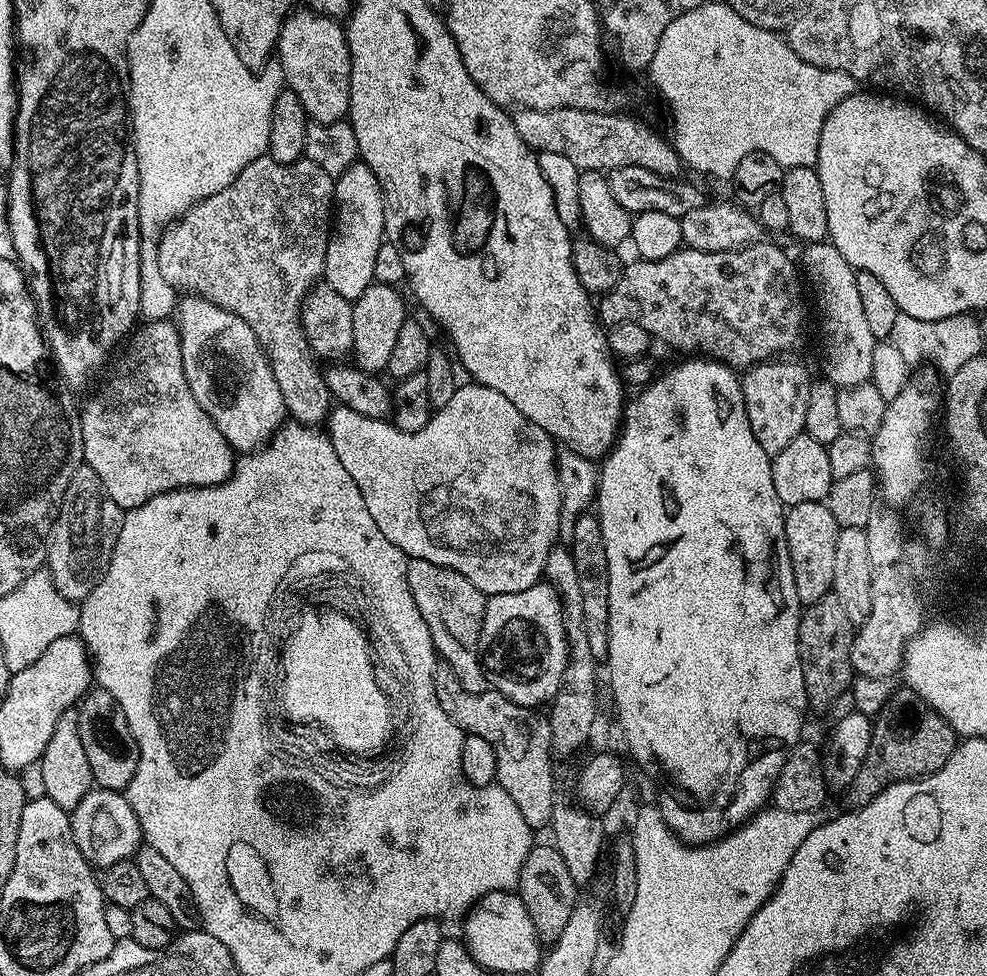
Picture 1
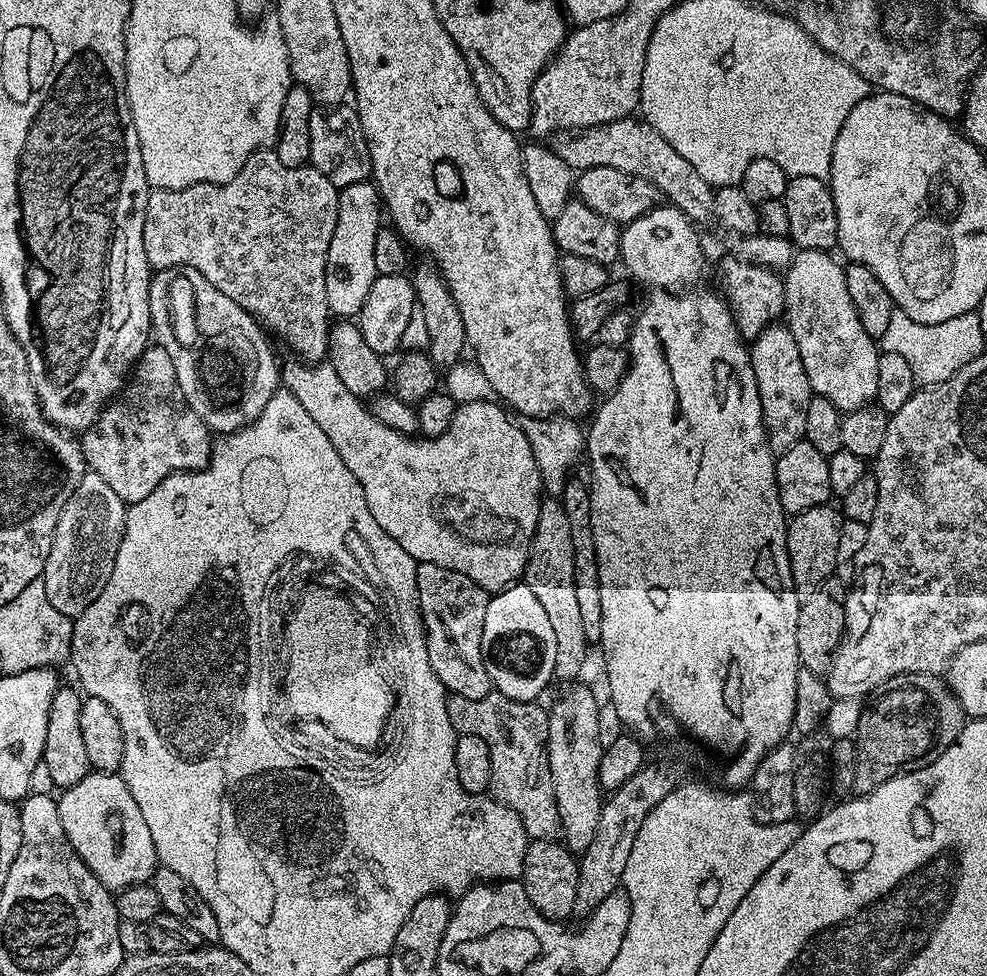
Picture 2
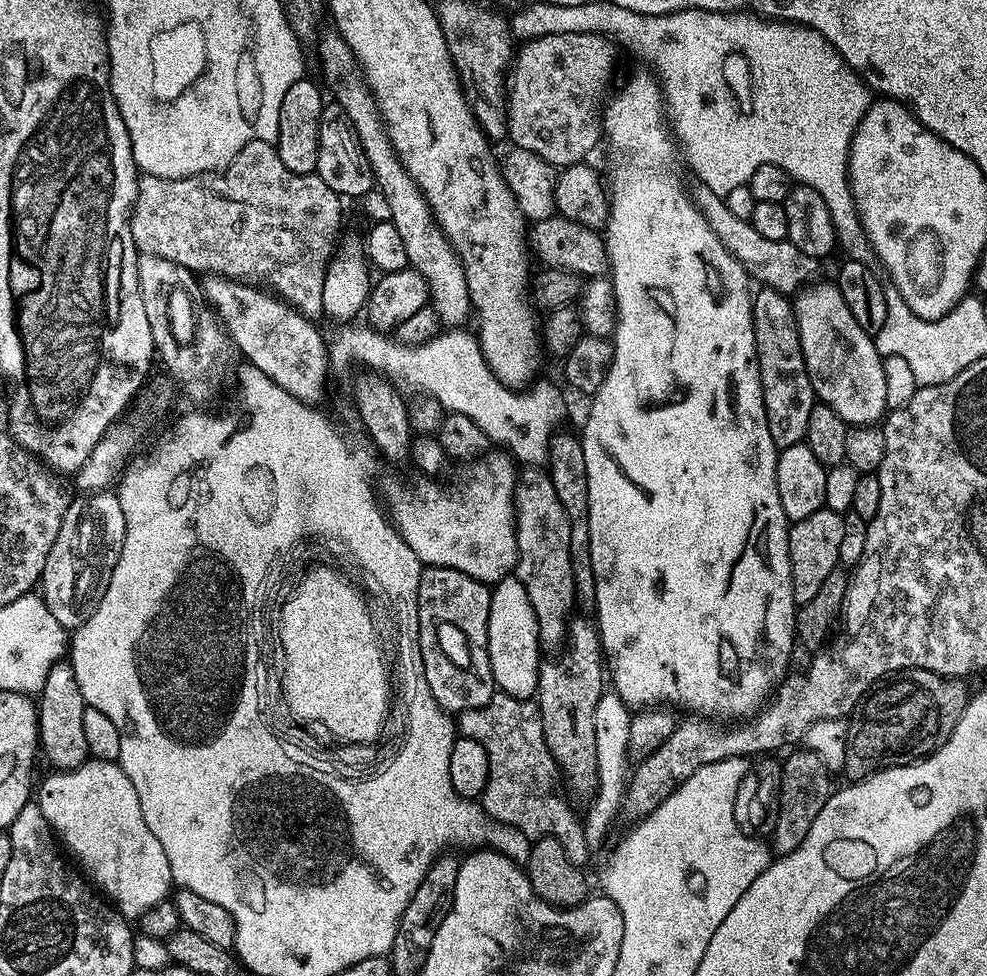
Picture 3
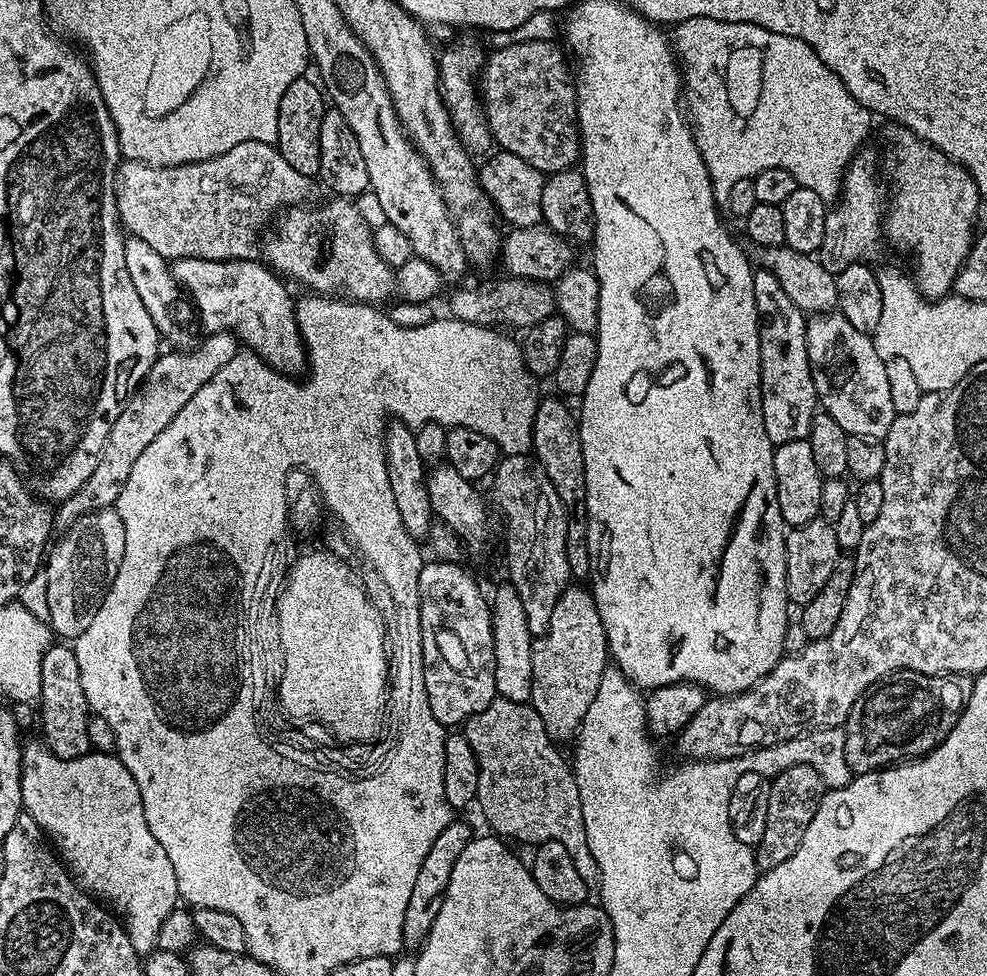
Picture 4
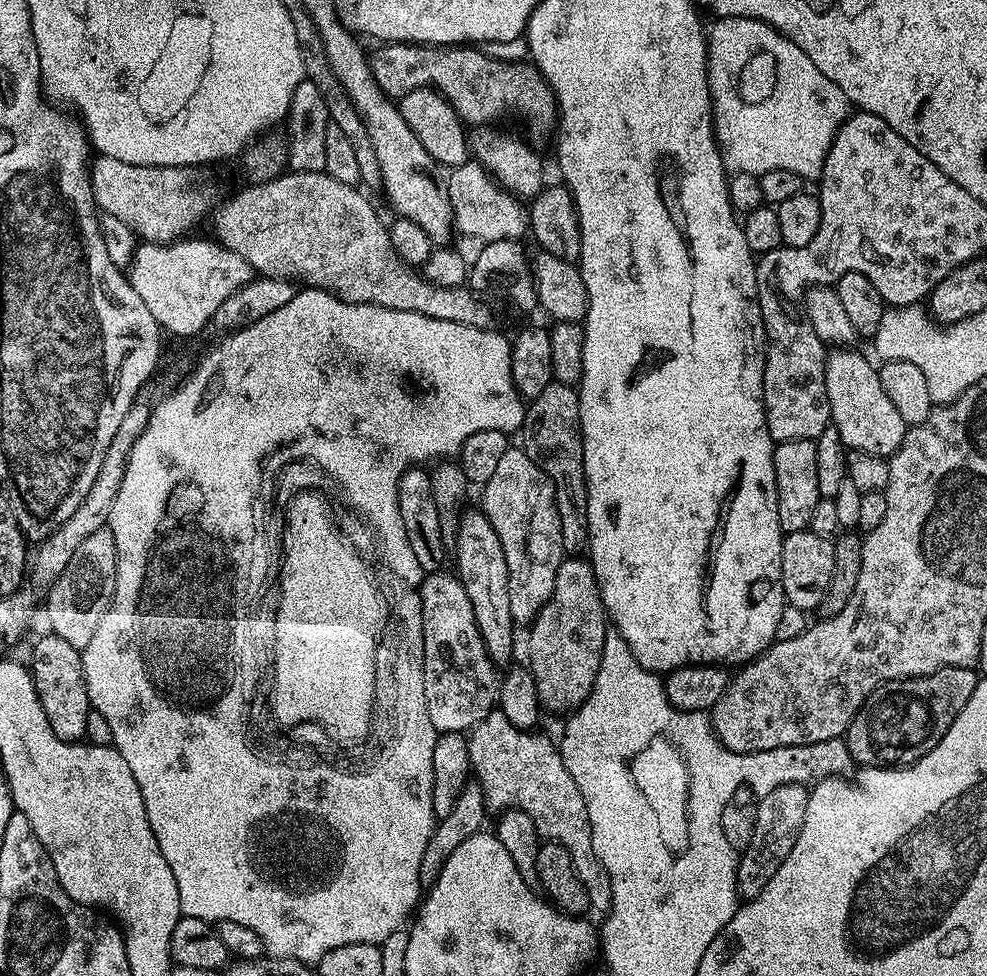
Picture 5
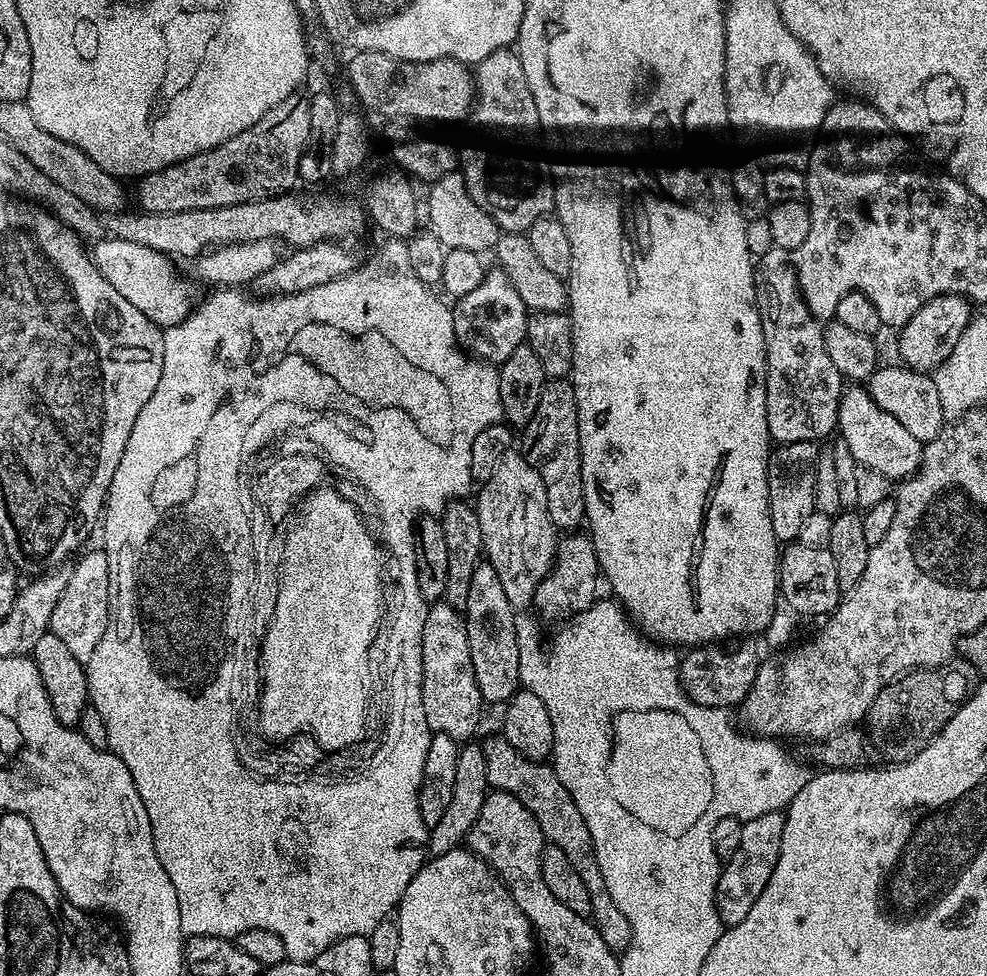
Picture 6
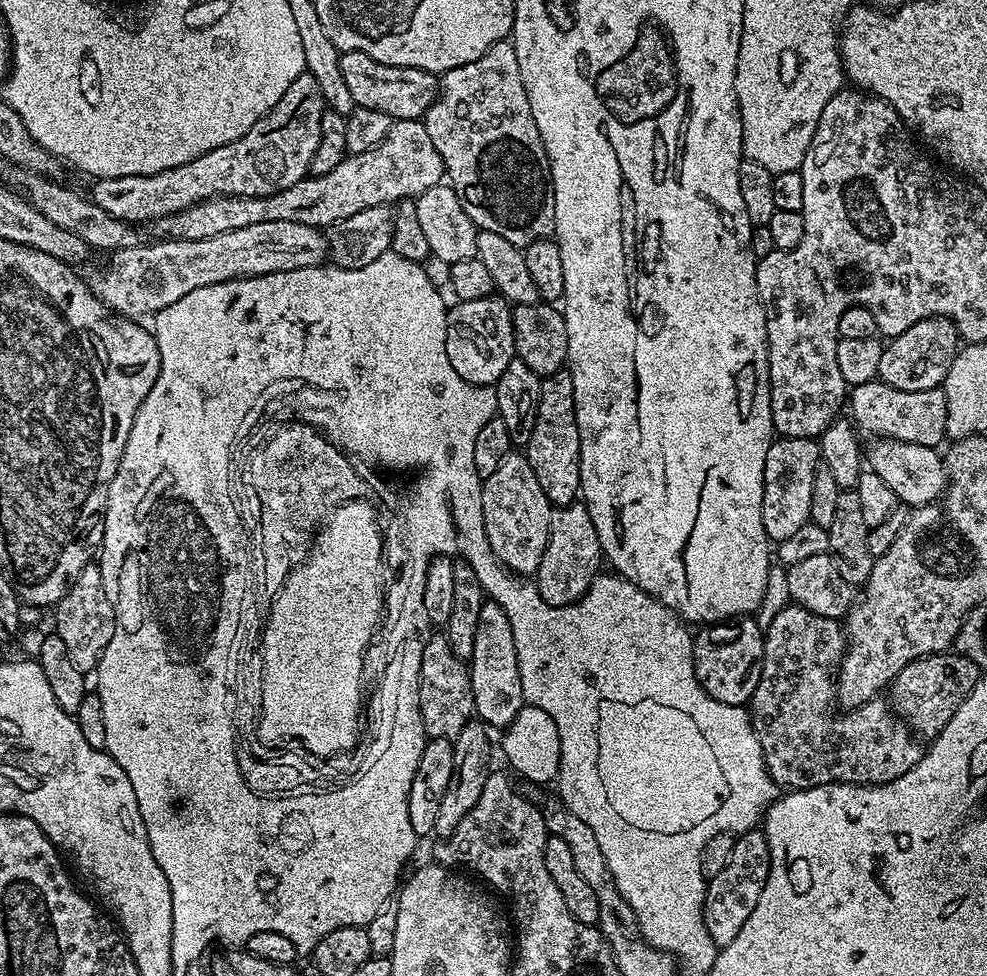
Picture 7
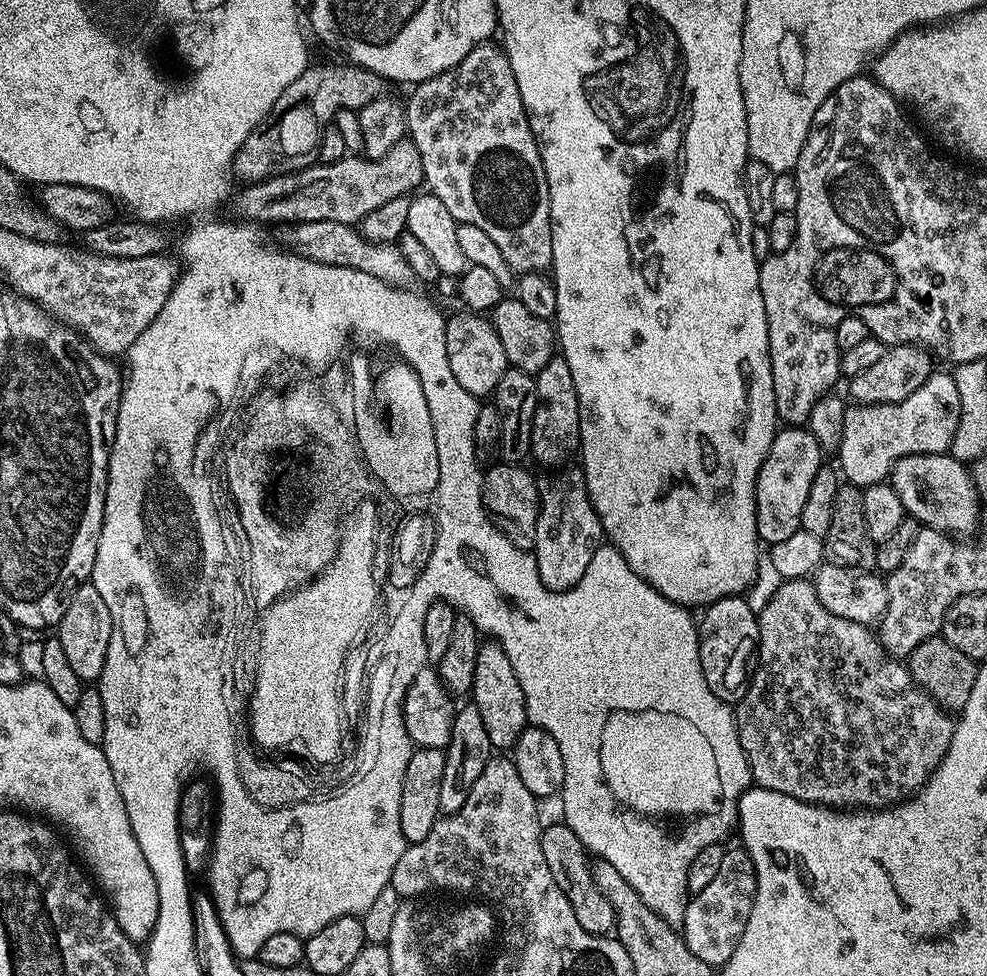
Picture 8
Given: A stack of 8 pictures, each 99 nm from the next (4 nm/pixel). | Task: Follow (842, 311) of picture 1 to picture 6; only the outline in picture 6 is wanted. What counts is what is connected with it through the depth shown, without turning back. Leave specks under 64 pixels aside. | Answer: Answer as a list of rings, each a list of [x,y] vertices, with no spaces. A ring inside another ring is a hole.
[[[848,386],[843,389],[836,419],[838,436],[850,448],[857,465],[878,470],[887,480],[907,480],[920,466],[922,441],[914,438],[894,414],[886,414],[878,402],[869,394],[867,387]]]

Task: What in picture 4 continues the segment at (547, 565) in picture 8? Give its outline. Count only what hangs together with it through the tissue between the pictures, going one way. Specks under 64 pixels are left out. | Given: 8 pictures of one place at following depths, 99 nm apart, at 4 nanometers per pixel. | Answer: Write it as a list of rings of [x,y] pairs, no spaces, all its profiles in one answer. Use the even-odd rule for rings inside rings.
[[[569,586],[558,598],[546,634],[532,641],[532,709],[542,718],[546,730],[557,742],[571,741],[580,731],[582,718],[598,694],[602,674],[609,667],[606,630],[587,587]]]

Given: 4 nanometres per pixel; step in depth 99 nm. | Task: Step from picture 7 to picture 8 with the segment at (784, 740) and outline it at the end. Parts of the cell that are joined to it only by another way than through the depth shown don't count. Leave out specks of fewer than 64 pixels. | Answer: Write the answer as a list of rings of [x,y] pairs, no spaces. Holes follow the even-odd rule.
[[[808,578],[781,582],[774,598],[770,598],[770,602],[759,612],[758,619],[760,621],[758,663],[745,687],[744,697],[734,704],[738,738],[748,759],[753,781],[761,788],[790,794],[790,798],[798,798],[807,804],[823,804],[837,810],[844,810],[849,806],[879,810],[894,804],[902,804],[909,796],[916,795],[931,778],[932,771],[942,762],[956,726],[953,717],[934,702],[930,693],[925,692],[917,684],[908,670],[907,663],[889,656],[888,651],[880,645],[879,635],[869,625],[838,618],[838,614],[830,614],[830,610],[826,610],[826,606],[818,602],[818,594],[811,579]]]

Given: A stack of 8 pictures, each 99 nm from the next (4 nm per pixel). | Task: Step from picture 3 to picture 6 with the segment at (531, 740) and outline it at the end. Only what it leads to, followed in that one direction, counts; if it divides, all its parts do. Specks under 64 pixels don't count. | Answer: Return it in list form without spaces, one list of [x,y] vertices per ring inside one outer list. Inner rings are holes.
[[[496,734],[493,740],[483,741],[482,747],[488,759],[488,782],[495,791],[514,794],[530,814],[540,824],[544,831],[544,839],[548,844],[558,846],[566,858],[570,858],[570,866],[578,870],[578,878],[582,878],[586,890],[590,890],[590,902],[592,903],[591,921],[602,934],[602,942],[610,946],[614,953],[623,953],[628,943],[632,941],[630,922],[622,910],[610,898],[610,890],[606,890],[606,878],[602,878],[602,870],[598,866],[598,858],[594,850],[594,842],[590,838],[590,830],[586,830],[586,822],[582,814],[578,814],[578,806],[574,806],[574,798],[570,798],[570,790],[558,782],[556,771],[551,763],[537,762],[522,755],[517,748],[510,746],[503,735]]]

